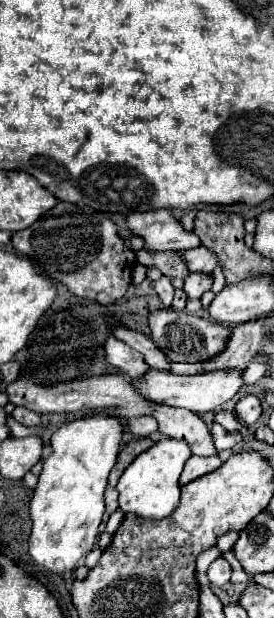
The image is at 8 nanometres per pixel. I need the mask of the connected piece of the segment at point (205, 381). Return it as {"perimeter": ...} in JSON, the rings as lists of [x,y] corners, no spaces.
{"perimeter":[[[231,368],[215,370],[215,372],[201,372],[193,376],[175,376],[171,372],[149,370],[147,382],[143,382],[143,386],[139,386],[139,382],[133,382],[133,386],[139,388],[141,394],[145,398],[151,398],[153,402],[163,402],[167,406],[185,408],[197,414],[197,412],[215,412],[217,406],[229,402],[243,386],[243,378],[241,378],[241,370],[231,370]]]}

